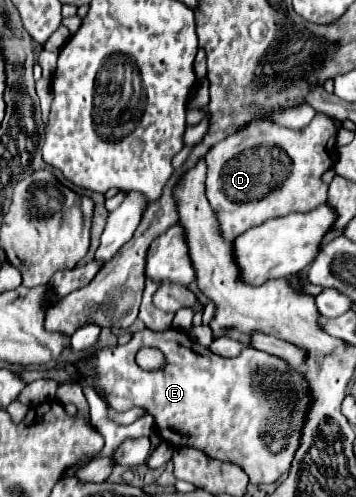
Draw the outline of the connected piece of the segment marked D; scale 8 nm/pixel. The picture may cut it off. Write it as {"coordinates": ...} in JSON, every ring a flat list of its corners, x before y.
{"coordinates":[[316,114,304,130,290,130,266,120,252,120,246,126,232,132,230,136,226,136,222,142,214,144,206,154,206,196,210,200,212,210,216,212,222,238,232,242,238,234,270,218,286,216,292,212,310,212,322,206,328,198,328,184,322,180,322,176,334,166,336,158,336,128,332,120,324,114]]}

